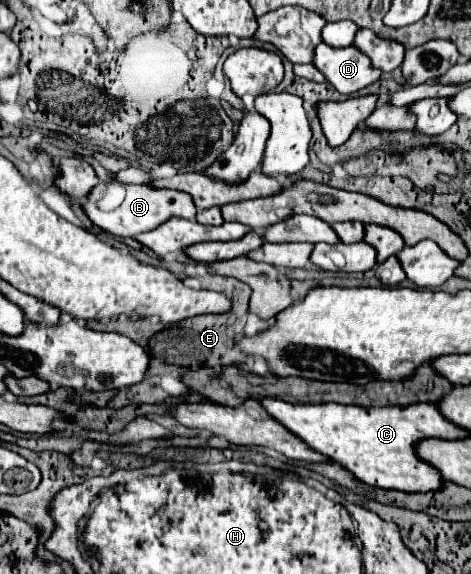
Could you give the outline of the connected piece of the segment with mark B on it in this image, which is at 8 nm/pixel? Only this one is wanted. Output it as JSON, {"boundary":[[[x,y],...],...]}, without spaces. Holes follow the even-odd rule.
{"boundary":[[[98,183],[96,189],[92,189],[90,199],[84,203],[84,211],[104,231],[118,235],[118,237],[136,237],[138,233],[150,231],[158,227],[160,223],[168,221],[170,217],[182,217],[182,219],[194,219],[198,209],[188,193],[182,191],[172,191],[172,189],[152,189],[148,185],[122,185],[122,183]],[[112,187],[122,189],[120,191],[110,191]]]}

